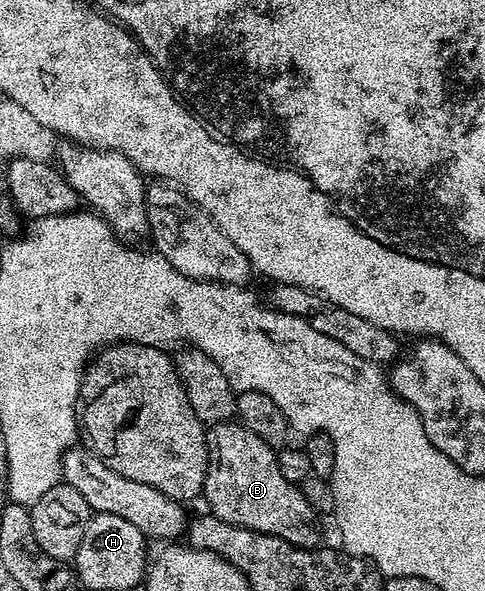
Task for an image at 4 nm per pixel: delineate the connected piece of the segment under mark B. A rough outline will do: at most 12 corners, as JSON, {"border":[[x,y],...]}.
{"border":[[237,421],[206,430],[203,499],[231,525],[316,548],[277,451]]}

